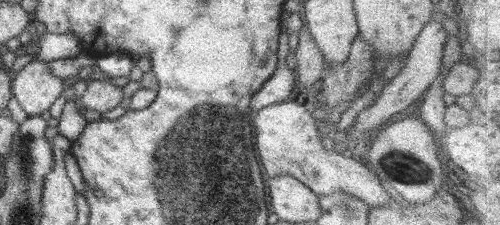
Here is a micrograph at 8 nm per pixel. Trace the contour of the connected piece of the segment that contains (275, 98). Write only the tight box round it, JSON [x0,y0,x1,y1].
[250,30,296,111]

